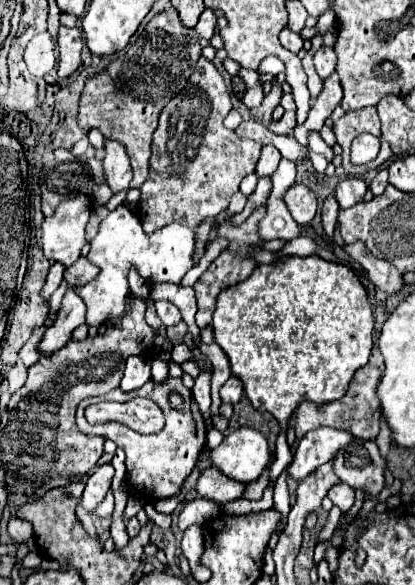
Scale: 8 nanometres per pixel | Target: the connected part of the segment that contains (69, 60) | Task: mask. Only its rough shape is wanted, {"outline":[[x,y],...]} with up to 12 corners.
{"outline":[[58,28],[58,76],[74,74],[82,60],[82,30]]}

